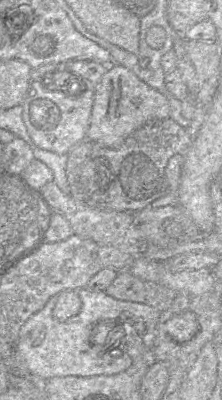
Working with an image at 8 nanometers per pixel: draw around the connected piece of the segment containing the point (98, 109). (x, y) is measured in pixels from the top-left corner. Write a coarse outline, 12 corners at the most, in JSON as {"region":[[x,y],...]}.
{"region":[[119,64],[95,86],[86,139],[117,149],[170,117],[167,98]]}

